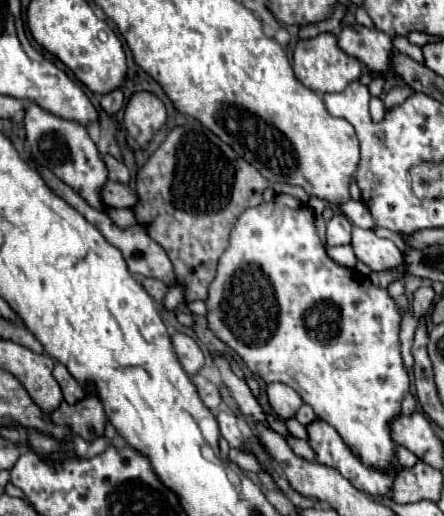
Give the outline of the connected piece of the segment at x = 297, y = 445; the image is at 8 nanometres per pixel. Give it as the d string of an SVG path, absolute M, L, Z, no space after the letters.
M289 436L289 438L285 438L285 440L287 440L287 444L291 446L291 450L293 450L299 458L305 458L305 460L313 460L313 458L315 458L315 452L311 452L311 448L309 448L309 444L307 444L305 440L295 438L295 436Z

